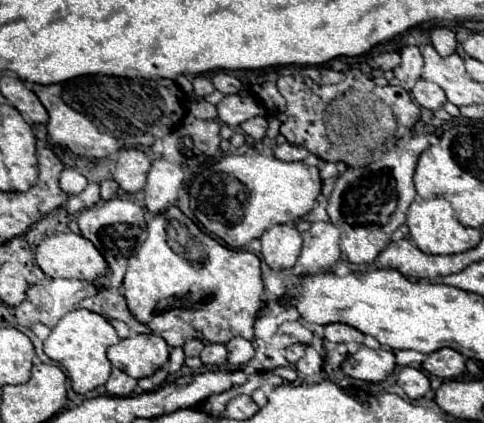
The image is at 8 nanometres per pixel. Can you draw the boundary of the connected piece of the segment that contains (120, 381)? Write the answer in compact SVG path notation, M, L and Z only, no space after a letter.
M113 368L113 374L107 382L107 388L111 394L133 394L137 390L137 378L129 376L127 372L121 372L121 368Z

